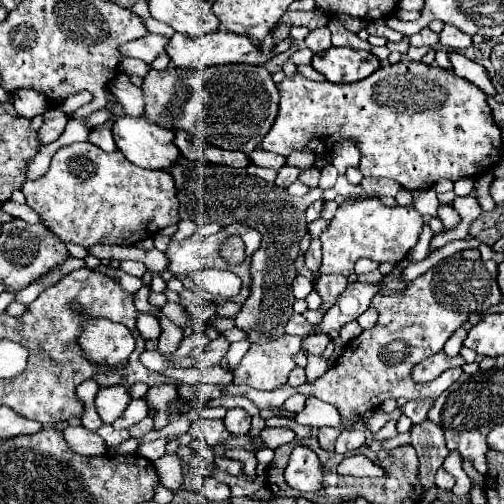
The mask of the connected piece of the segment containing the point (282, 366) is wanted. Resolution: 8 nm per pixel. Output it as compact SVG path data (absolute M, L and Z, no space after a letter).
M284 334L284 338L270 340L266 344L252 344L248 354L242 358L242 362L232 370L234 384L246 384L258 390L272 390L280 384L286 384L286 378L290 370L294 370L294 356L300 352L302 338Z

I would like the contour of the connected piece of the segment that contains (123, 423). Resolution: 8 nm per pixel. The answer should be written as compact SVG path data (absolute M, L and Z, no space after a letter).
M130 400L126 410L122 412L120 418L114 420L114 428L122 430L122 428L132 428L136 422L140 422L142 418L148 416L148 404L144 400Z

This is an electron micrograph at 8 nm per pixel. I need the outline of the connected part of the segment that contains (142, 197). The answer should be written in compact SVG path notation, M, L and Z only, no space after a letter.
M76 142L60 148L50 162L50 168L38 180L26 180L22 186L26 204L44 220L60 240L74 242L80 246L92 244L120 244L134 246L146 236L156 234L158 230L178 224L178 198L174 180L168 170L146 170L134 166L120 150L106 154L92 142Z

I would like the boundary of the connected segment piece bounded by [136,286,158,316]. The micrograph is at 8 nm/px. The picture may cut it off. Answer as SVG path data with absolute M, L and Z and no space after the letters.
M144 286L144 288L140 288L138 292L136 292L136 308L138 308L138 312L148 312L148 314L158 314L158 308L152 308L150 304L148 304L148 294L150 294L150 286Z

